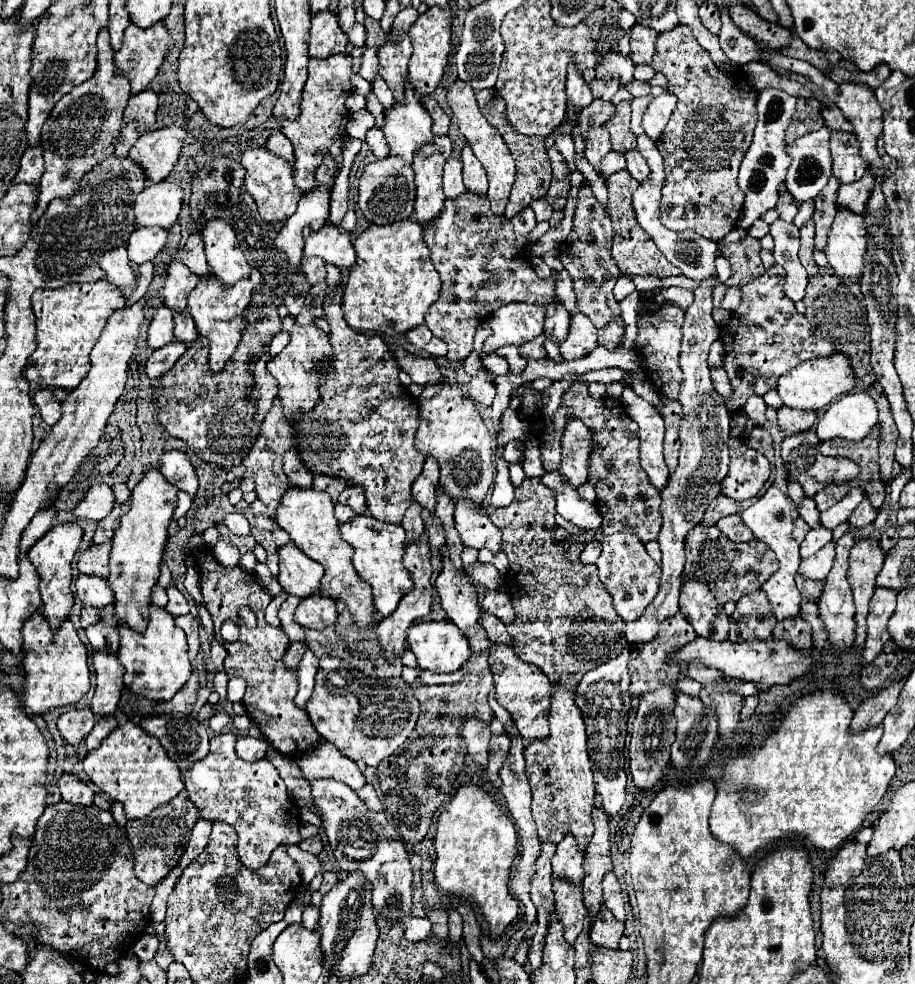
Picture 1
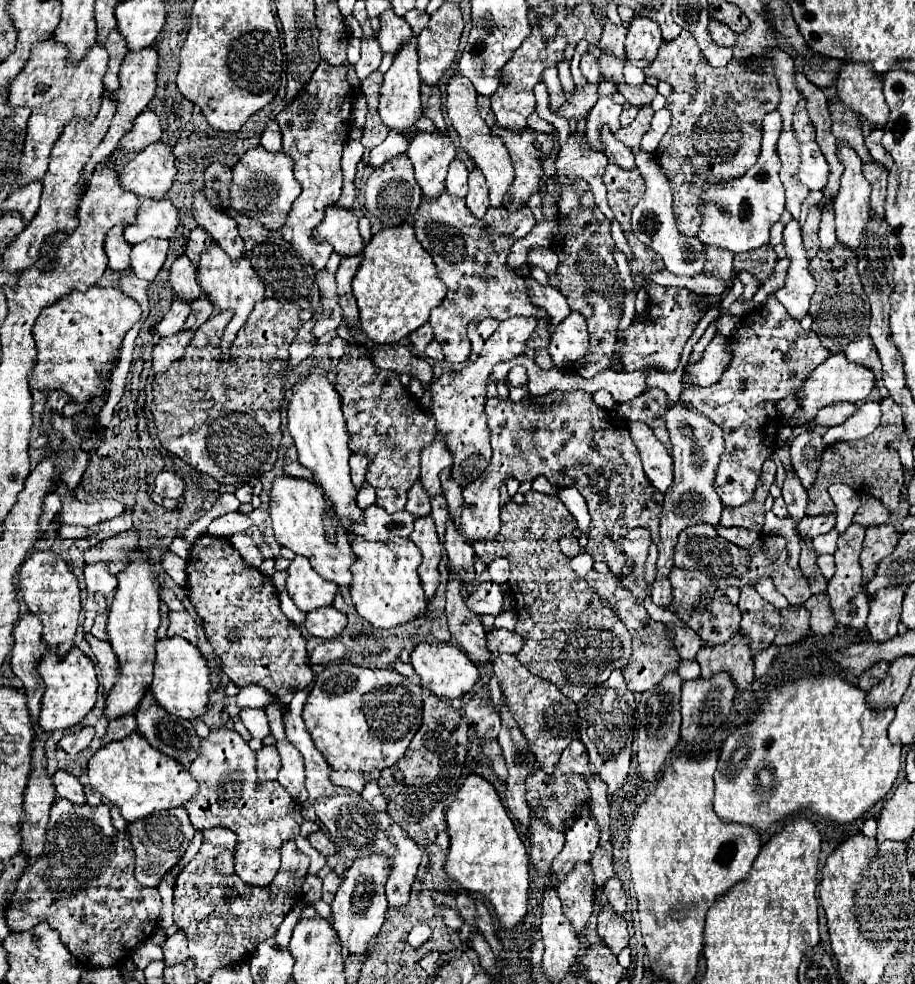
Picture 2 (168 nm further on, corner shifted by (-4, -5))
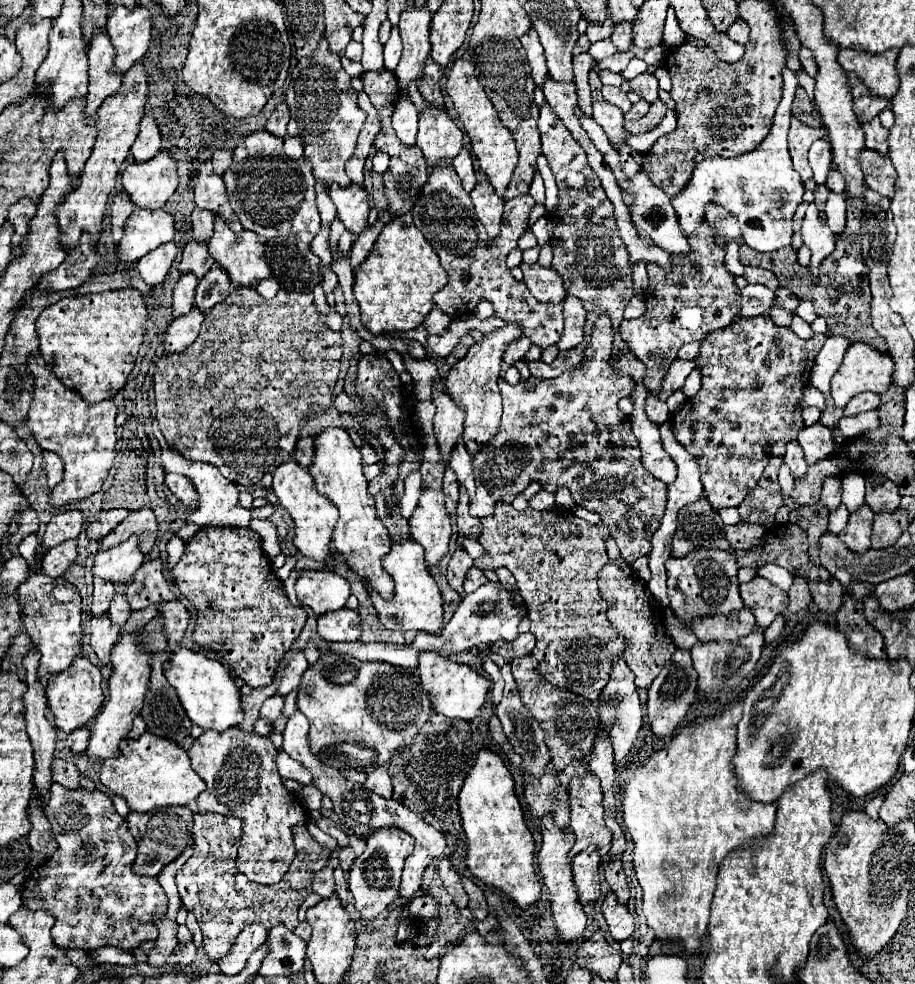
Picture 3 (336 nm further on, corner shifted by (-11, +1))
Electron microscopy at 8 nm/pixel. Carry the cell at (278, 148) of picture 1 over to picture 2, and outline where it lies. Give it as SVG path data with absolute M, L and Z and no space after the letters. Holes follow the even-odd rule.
M269 122L263 136L261 136L261 146L267 150L267 152L281 152L283 146L281 146L281 130L277 126L277 122Z

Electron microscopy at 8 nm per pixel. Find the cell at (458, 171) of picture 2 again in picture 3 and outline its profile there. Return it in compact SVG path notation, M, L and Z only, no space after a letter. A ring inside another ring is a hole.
M460 150L460 154L454 158L454 170L462 180L462 186L466 192L472 192L472 188L476 186L476 174L474 174L474 164L472 164L472 156L468 150Z

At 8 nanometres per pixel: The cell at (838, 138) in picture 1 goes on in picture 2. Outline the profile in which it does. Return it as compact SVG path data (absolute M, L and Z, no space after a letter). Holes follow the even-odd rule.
M835 98L833 104L829 104L829 110L831 110L831 120L833 120L833 136L841 142L849 142L849 146L857 152L857 156L867 164L867 162L873 162L869 150L865 148L865 142L863 142L863 134L861 134L861 126L859 126L859 120L857 120L857 114L851 112L849 108L841 106L839 98Z

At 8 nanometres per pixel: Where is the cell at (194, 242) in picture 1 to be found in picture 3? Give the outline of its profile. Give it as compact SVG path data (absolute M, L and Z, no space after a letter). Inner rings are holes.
M194 206L190 220L192 220L194 238L196 238L196 240L210 240L212 230L214 230L214 226L212 226L212 224L214 224L214 212Z

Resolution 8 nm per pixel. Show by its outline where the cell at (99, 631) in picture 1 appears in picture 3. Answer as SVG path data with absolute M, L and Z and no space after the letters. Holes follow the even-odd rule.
M118 592L116 596L114 596L114 600L112 600L112 604L110 604L110 610L108 610L108 616L110 616L110 620L114 622L114 624L124 624L126 620L128 620L128 616L130 616L130 604L128 604L128 600L126 600L126 596L122 594L122 592Z

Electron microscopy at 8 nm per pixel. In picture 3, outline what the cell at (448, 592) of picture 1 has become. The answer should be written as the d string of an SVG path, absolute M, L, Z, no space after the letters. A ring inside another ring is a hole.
M460 486L460 502L458 502L458 508L456 508L458 532L460 532L460 534L464 534L464 536L478 538L478 536L480 536L480 530L482 530L482 524L480 524L480 520L478 520L478 518L470 516L468 506L470 506L468 492L466 492L466 488L464 488L464 486Z

